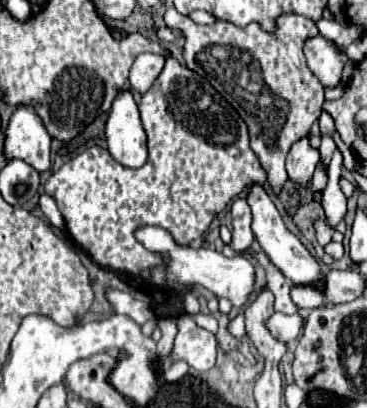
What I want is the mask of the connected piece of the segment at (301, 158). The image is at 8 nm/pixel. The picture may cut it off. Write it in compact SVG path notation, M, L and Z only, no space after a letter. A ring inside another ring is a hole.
M307 138L293 144L293 148L287 154L287 174L289 174L289 180L297 184L297 194L301 198L309 190L317 162L319 162L319 152L309 146Z

